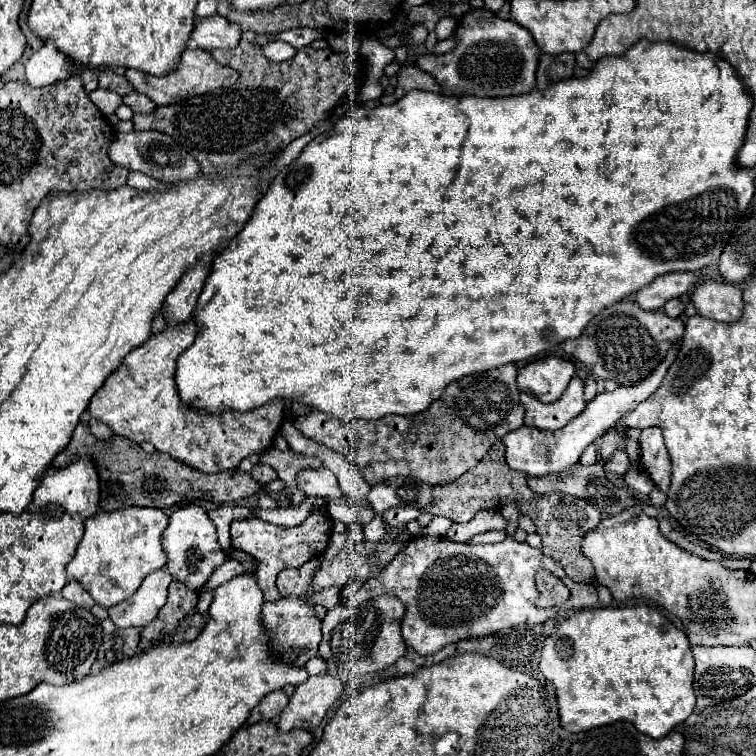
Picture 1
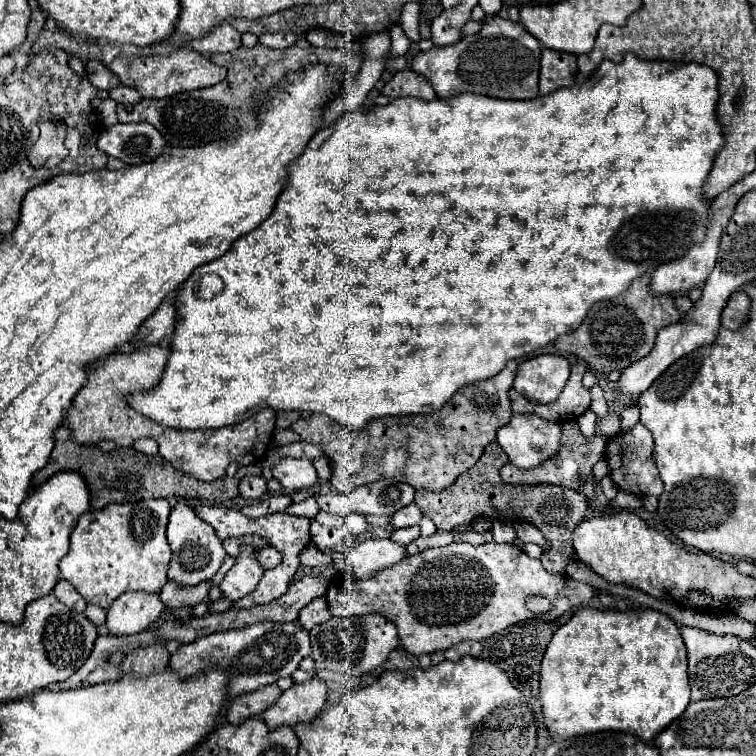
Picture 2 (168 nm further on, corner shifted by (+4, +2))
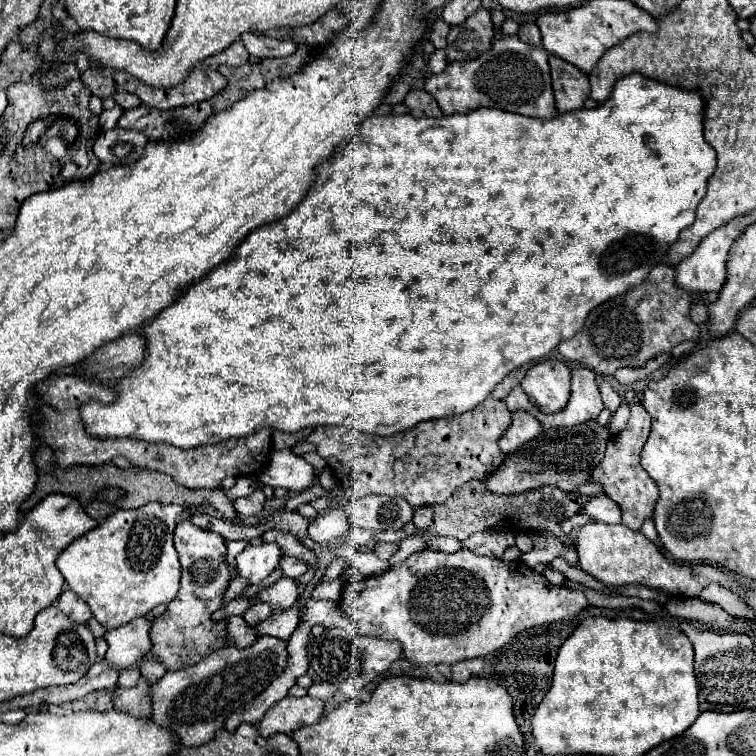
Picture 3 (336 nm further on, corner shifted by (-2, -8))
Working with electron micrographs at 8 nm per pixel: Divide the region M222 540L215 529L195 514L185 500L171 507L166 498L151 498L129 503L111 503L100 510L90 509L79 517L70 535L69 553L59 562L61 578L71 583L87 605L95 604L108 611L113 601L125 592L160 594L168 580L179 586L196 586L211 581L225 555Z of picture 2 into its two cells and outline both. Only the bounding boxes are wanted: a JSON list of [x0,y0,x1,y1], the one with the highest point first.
[[59,498,172,611],[166,500,228,586]]

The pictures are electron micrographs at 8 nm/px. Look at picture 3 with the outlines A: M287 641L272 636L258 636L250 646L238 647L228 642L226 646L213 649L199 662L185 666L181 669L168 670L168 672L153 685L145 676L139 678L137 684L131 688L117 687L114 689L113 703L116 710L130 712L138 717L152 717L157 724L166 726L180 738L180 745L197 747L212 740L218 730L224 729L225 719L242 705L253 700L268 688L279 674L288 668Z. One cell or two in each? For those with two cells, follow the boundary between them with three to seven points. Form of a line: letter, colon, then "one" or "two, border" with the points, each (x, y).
A: two, border (151, 684), (149, 694), (152, 716)

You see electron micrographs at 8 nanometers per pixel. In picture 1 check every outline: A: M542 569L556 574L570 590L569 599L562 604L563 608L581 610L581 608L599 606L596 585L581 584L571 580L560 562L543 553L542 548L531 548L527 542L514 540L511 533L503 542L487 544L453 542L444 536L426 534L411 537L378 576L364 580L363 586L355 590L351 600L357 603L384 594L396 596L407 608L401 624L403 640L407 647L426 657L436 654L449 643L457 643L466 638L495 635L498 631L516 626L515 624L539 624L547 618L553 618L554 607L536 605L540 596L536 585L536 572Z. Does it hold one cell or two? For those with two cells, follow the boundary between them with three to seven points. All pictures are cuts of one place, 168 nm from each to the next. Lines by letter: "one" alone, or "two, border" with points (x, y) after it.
A: one

